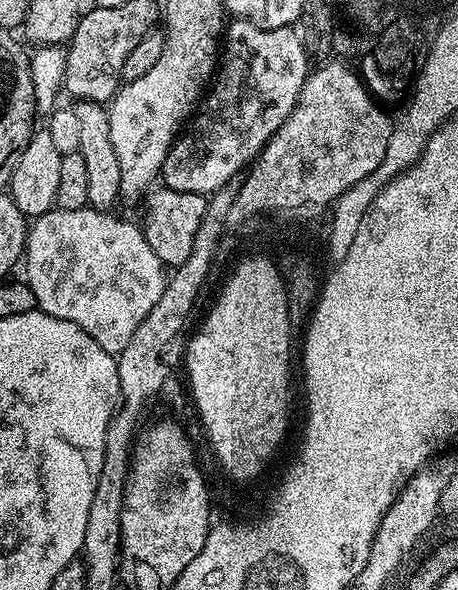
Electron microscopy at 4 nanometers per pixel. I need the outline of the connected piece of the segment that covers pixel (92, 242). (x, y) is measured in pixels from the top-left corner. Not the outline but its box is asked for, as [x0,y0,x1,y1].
[23,205,167,355]

